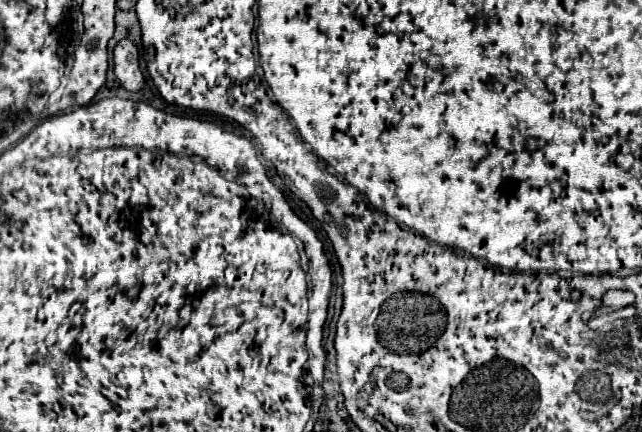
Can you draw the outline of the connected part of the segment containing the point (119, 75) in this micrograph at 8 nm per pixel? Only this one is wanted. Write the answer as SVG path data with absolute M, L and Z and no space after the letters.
M120 41L114 47L114 75L126 91L140 91L144 77L138 63L138 49L130 41Z

